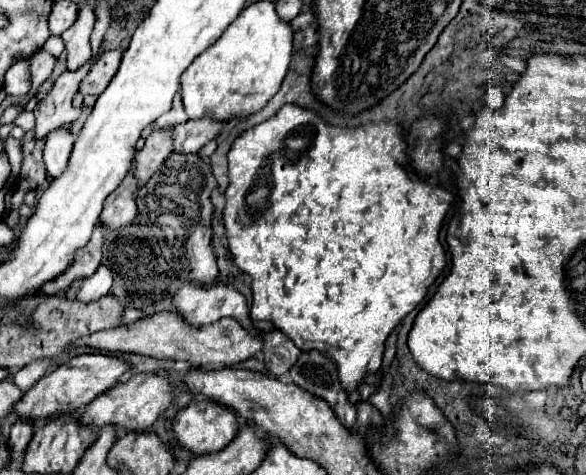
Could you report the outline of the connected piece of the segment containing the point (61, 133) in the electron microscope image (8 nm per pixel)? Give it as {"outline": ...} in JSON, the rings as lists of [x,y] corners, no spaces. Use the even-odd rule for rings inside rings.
{"outline":[[[56,129],[48,135],[44,149],[44,165],[52,179],[56,179],[56,175],[62,175],[62,171],[66,171],[74,141],[76,137],[64,129]]]}

